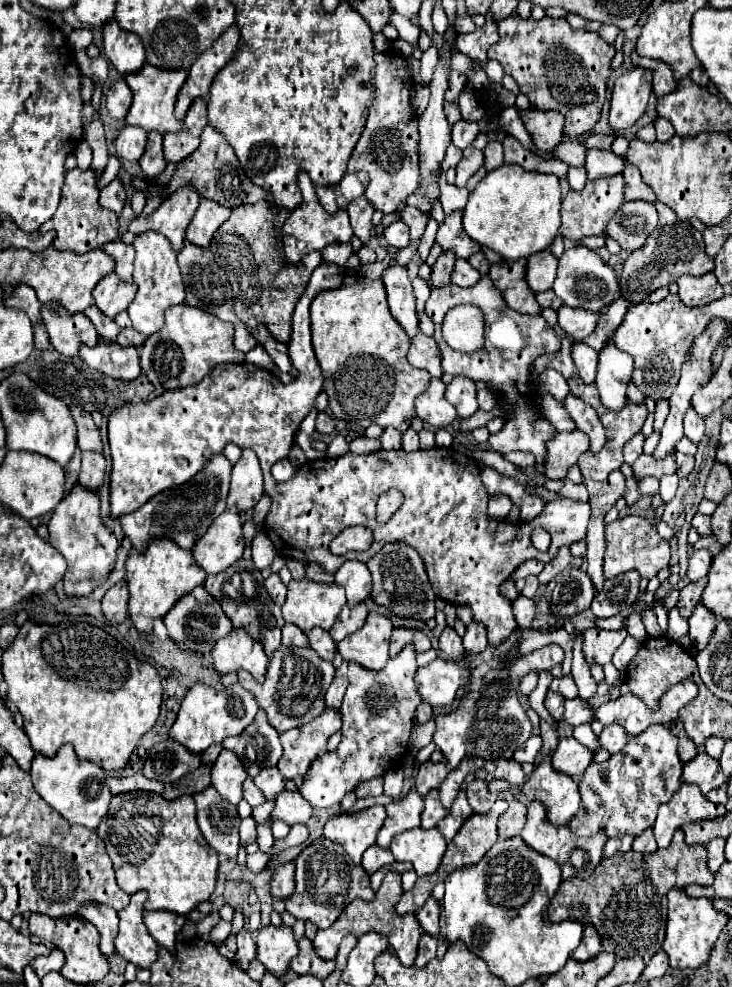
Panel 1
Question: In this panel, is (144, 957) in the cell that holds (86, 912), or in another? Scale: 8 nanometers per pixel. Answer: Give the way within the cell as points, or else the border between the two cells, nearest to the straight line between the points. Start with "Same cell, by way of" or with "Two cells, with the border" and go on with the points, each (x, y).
Two cells, with the border (116, 952), (115, 939), (117, 938), (119, 932), (120, 923), (118, 912)

